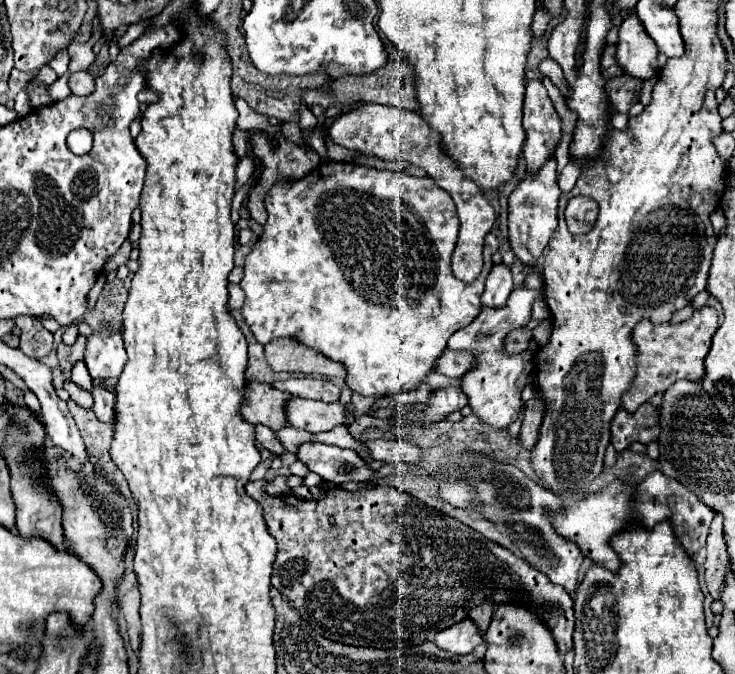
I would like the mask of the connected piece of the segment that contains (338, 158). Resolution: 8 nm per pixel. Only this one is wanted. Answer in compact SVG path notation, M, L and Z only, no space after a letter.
M326 140L326 142L328 142L328 156L334 162L352 162L352 158L358 156L358 152L348 152L346 148L340 148L338 144L332 144L332 140Z

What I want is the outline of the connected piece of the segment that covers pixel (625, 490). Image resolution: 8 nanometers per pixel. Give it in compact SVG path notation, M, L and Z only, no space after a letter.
M652 472L638 486L616 480L614 484L606 486L602 492L590 494L584 502L566 506L562 514L554 516L552 524L562 536L574 540L578 548L586 552L594 562L604 564L610 570L616 570L620 566L620 560L612 550L606 548L610 536L616 534L616 530L626 528L630 522L638 522L652 528L656 522L662 522L664 518L672 520L676 538L694 556L706 544L706 536L708 536L710 522L714 518L714 512L678 480L672 480L664 476L662 472Z

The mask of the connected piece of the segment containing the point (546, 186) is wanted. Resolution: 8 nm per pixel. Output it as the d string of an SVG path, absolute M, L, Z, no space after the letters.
M550 158L536 176L526 174L526 178L514 188L508 200L508 232L510 232L510 246L514 256L534 268L538 264L538 258L542 256L544 248L550 242L552 232L558 226L558 198L560 198L560 188L558 188L558 174L556 174L556 160Z

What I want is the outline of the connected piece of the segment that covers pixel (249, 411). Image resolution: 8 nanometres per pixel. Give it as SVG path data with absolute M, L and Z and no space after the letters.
M250 382L246 386L246 400L242 404L242 414L252 424L266 424L272 430L288 426L286 406L292 400L290 392L272 388L270 384Z

